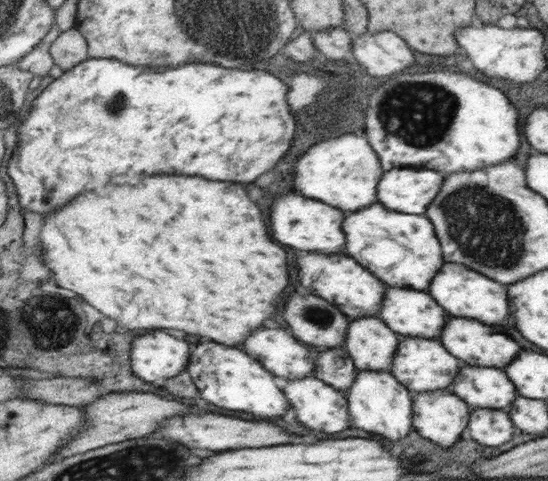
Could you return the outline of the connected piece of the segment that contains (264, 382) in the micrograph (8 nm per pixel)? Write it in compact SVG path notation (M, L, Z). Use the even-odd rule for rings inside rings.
M217 342L199 344L193 352L191 374L193 382L199 388L199 396L209 404L215 404L225 410L247 412L259 420L275 420L283 416L291 405L281 388L275 384L275 376L261 362L247 352L237 348L227 348Z

